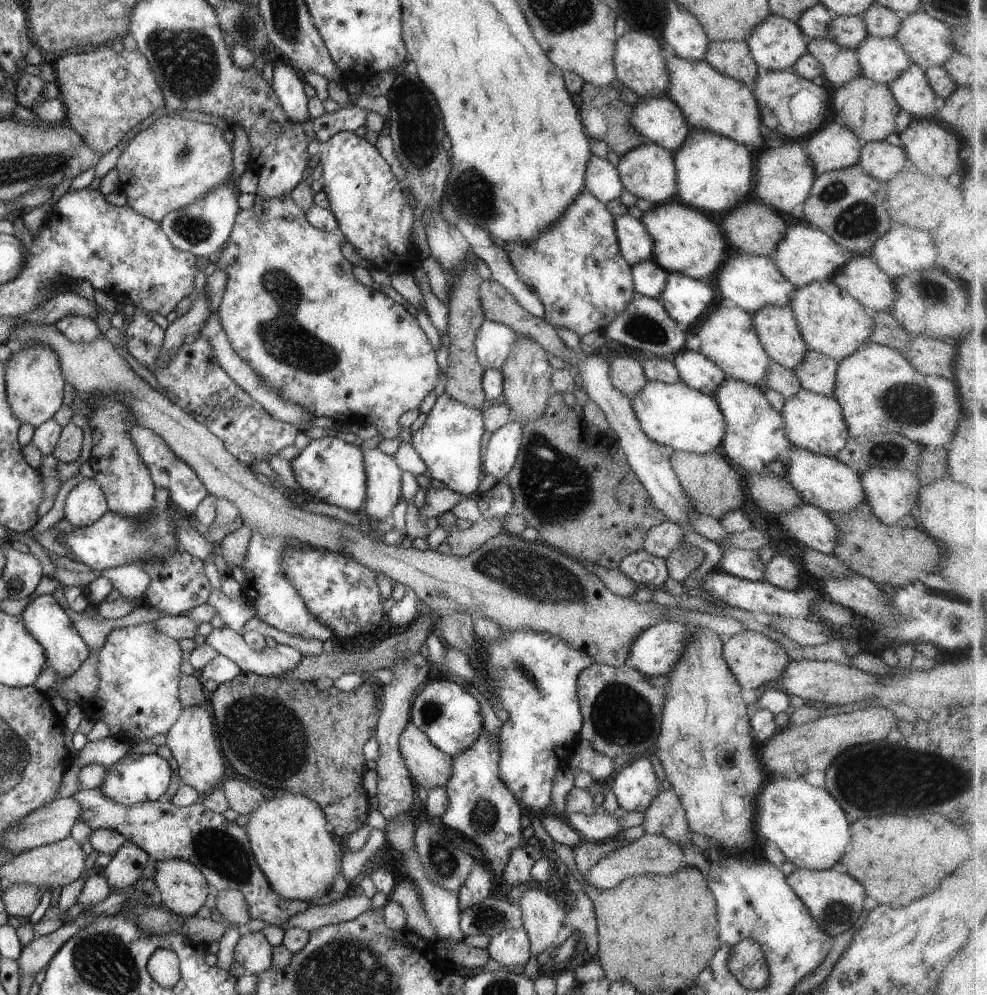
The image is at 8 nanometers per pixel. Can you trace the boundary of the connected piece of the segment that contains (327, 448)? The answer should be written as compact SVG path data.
M337 437L311 440L301 452L290 461L296 482L308 494L316 497L316 501L330 506L337 506L352 513L363 511L366 501L368 476L363 452L360 447L347 444Z

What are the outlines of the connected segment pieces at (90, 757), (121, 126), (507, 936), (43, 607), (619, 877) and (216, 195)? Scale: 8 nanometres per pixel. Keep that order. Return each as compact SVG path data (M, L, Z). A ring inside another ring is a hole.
M111 735L103 740L96 740L96 742L88 741L86 746L79 751L79 756L76 756L76 761L72 762L72 765L78 769L92 764L107 767L128 755L132 746L132 742L118 740Z
M108 44L79 51L71 50L60 55L53 62L53 66L57 75L55 82L60 87L61 93L58 104L66 112L64 122L72 130L78 131L99 154L106 155L122 141L124 135L130 132L132 128L140 125L154 111L166 106L162 86L158 86L149 63L138 50L128 52L124 49L122 54L117 54Z
M512 927L490 937L490 946L486 950L490 957L504 966L525 966L532 956L530 944L529 936L522 927Z
M38 594L34 596L21 613L27 630L35 636L47 656L47 665L58 675L57 681L70 677L90 656L90 649L78 634L73 622L68 618L66 610L60 606L54 594Z
M661 835L644 836L636 841L630 841L626 846L620 846L617 850L606 854L604 858L598 860L588 872L584 880L591 885L594 891L615 889L627 877L637 877L640 874L656 874L658 876L669 876L672 872L687 867L686 858L684 858L684 848L670 842L668 838Z
M228 182L224 186L218 186L214 192L206 194L204 198L196 200L196 204L170 212L161 221L160 227L172 242L172 246L182 252L192 254L197 259L208 258L211 254L221 251L226 246L236 216L240 213L236 186L234 182Z

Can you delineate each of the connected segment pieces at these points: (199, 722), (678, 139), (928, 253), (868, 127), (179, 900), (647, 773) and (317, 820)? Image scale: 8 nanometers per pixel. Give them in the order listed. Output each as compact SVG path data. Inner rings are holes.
M186 707L181 711L177 722L166 734L166 746L178 765L177 776L185 785L194 788L201 796L208 794L230 773L225 757L220 753L216 738L214 718L206 707Z
M644 97L632 107L631 126L649 143L676 151L688 137L690 126L680 108L667 97Z
M895 224L874 242L871 251L871 260L894 280L928 270L938 258L938 248L928 232Z
M863 76L854 78L834 90L831 96L831 106L833 115L842 120L844 127L852 131L863 143L885 141L896 131L896 116L901 112L887 85L876 83Z
M182 858L156 861L152 877L161 894L161 903L183 917L195 917L205 906L209 886L204 874L192 862Z
M648 754L640 755L619 768L610 784L619 808L626 812L644 813L650 802L662 792Z
M291 791L264 800L250 812L245 829L260 871L281 898L314 900L332 889L343 851L340 840L328 829L324 810L314 800Z

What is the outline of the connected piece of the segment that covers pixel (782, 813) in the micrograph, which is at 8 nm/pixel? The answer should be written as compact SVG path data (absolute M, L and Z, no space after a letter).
M804 777L781 778L777 781L768 780L766 782L756 799L755 828L756 834L762 841L774 842L792 864L798 868L810 869L811 871L823 871L832 868L842 858L846 846L850 844L851 828L846 813L826 788L810 785Z

